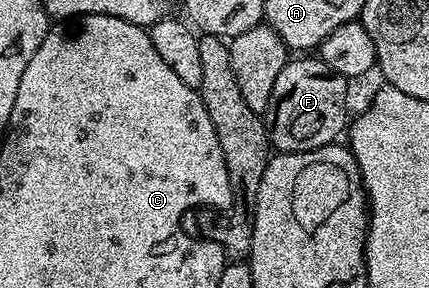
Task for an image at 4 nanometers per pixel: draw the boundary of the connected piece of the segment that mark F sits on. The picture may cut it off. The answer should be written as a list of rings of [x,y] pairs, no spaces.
[[[294,57],[280,69],[280,77],[276,77],[276,85],[272,85],[270,107],[266,110],[264,122],[268,128],[273,150],[278,153],[288,151],[311,151],[317,147],[328,147],[335,142],[338,134],[348,127],[346,119],[346,86],[347,80],[337,75],[327,63],[318,57]]]

